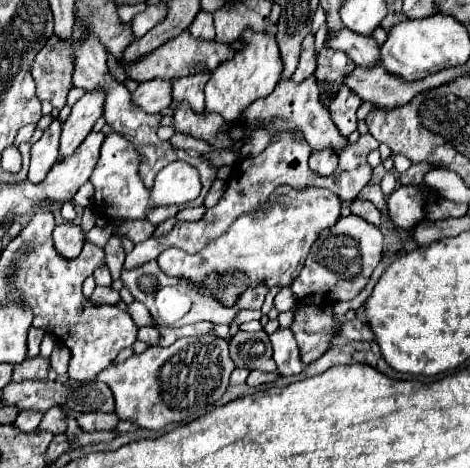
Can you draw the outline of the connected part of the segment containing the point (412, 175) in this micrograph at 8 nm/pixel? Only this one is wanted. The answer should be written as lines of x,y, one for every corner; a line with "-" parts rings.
421,162
421,164
413,164
407,172
403,172
399,176
399,182
401,184
415,184
415,186
425,186
423,184
423,174
429,172
433,166
429,166
427,162

